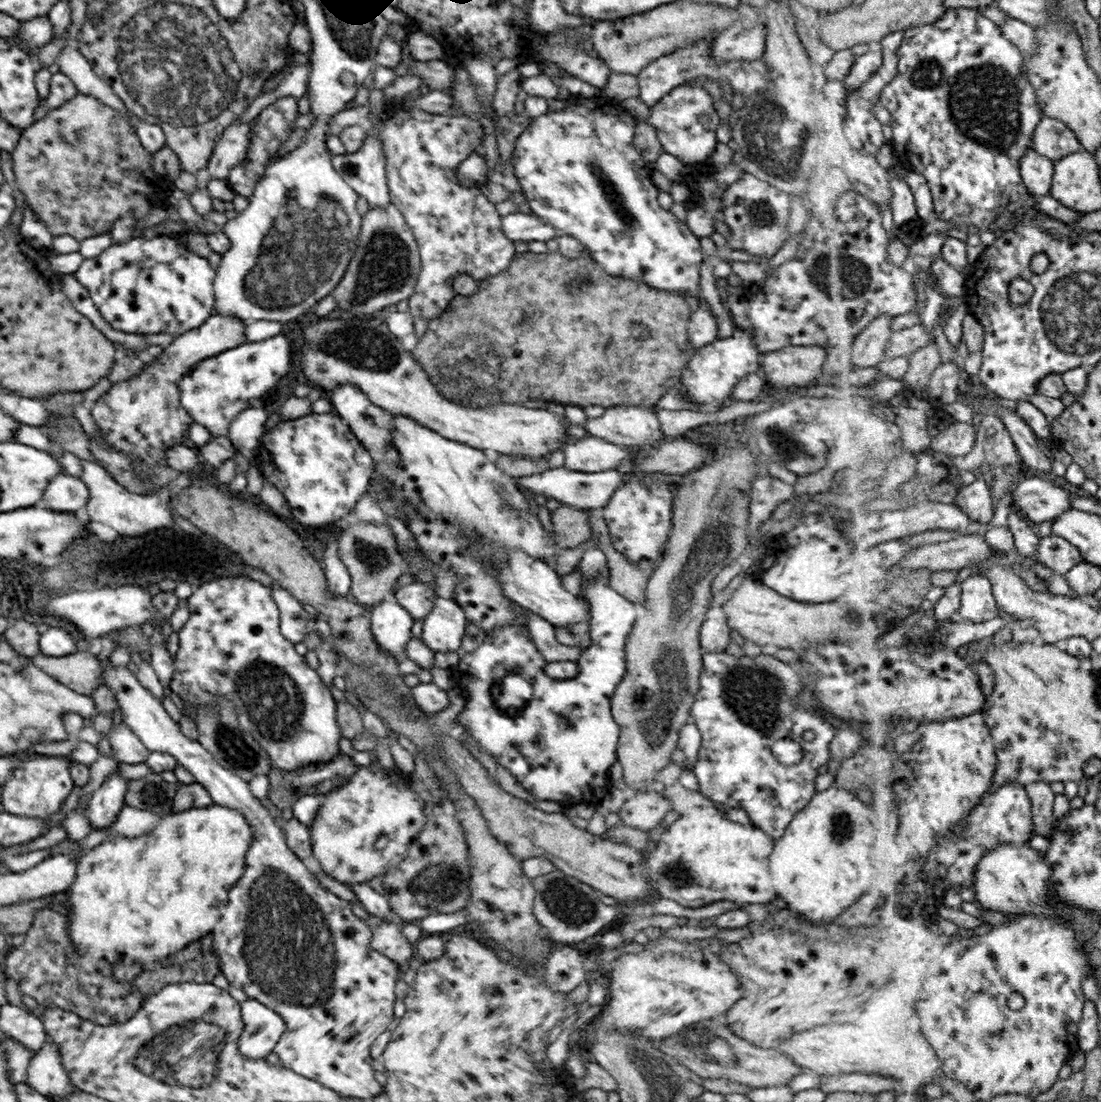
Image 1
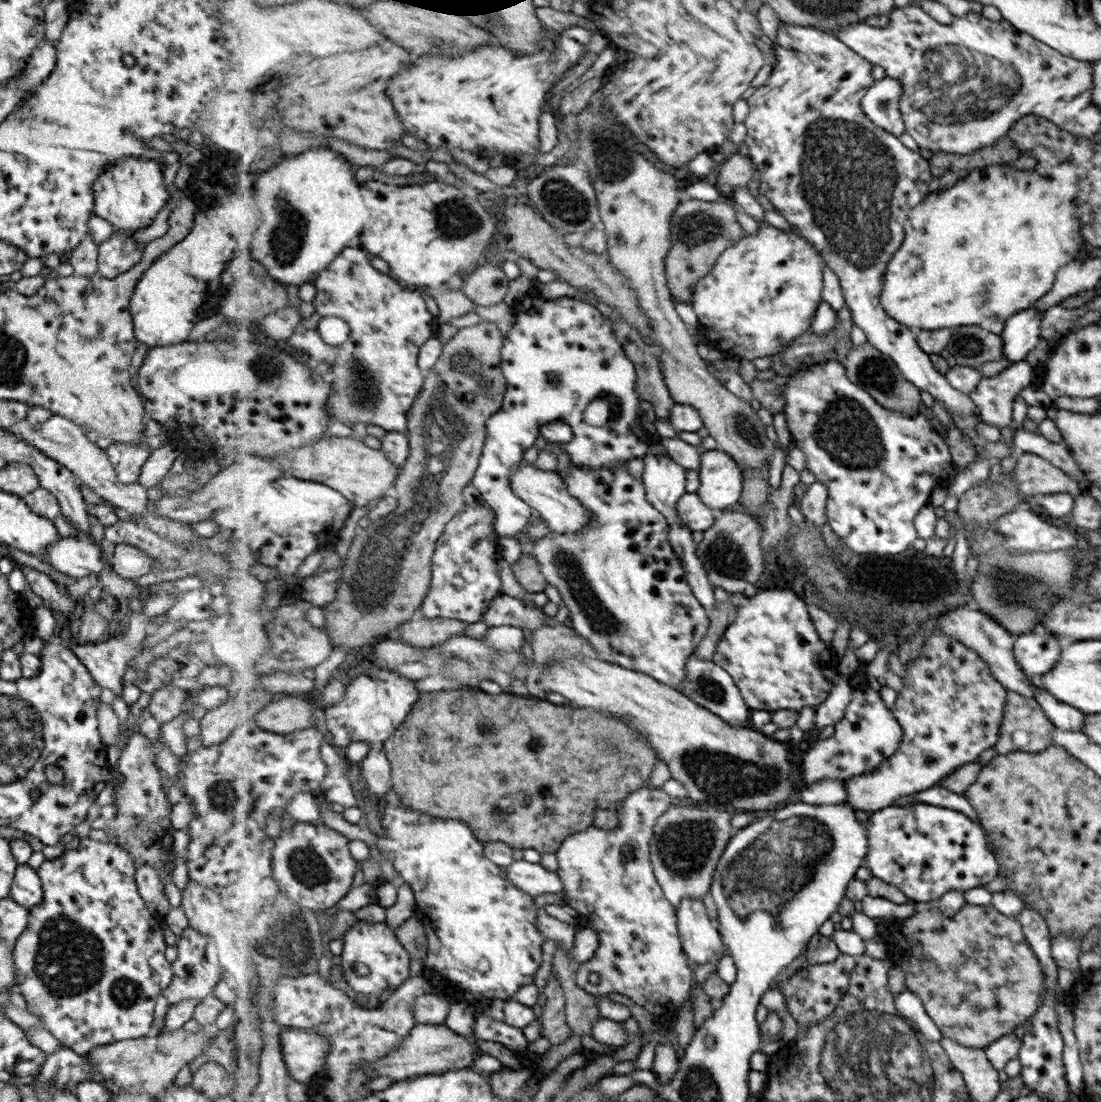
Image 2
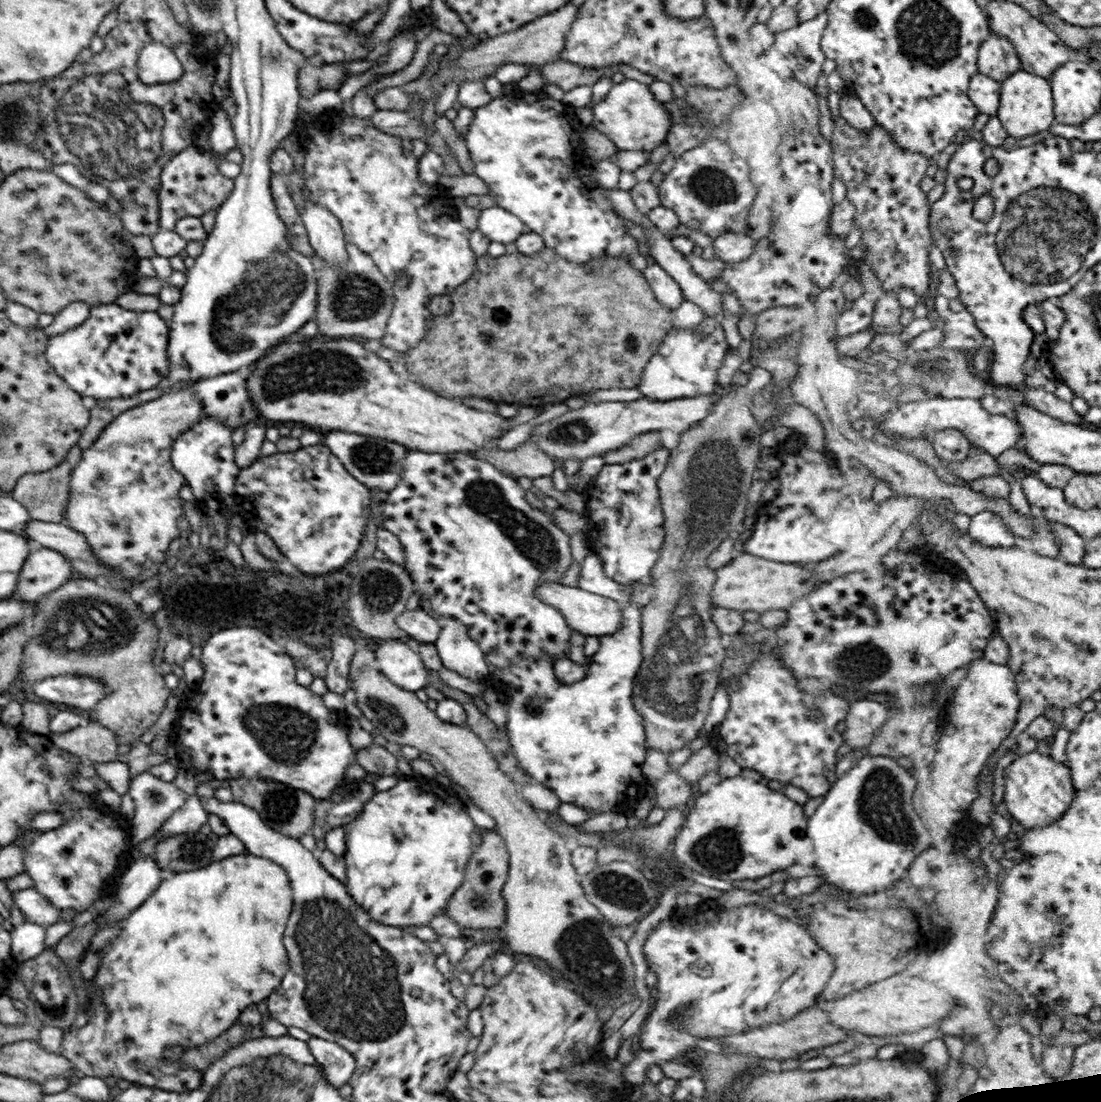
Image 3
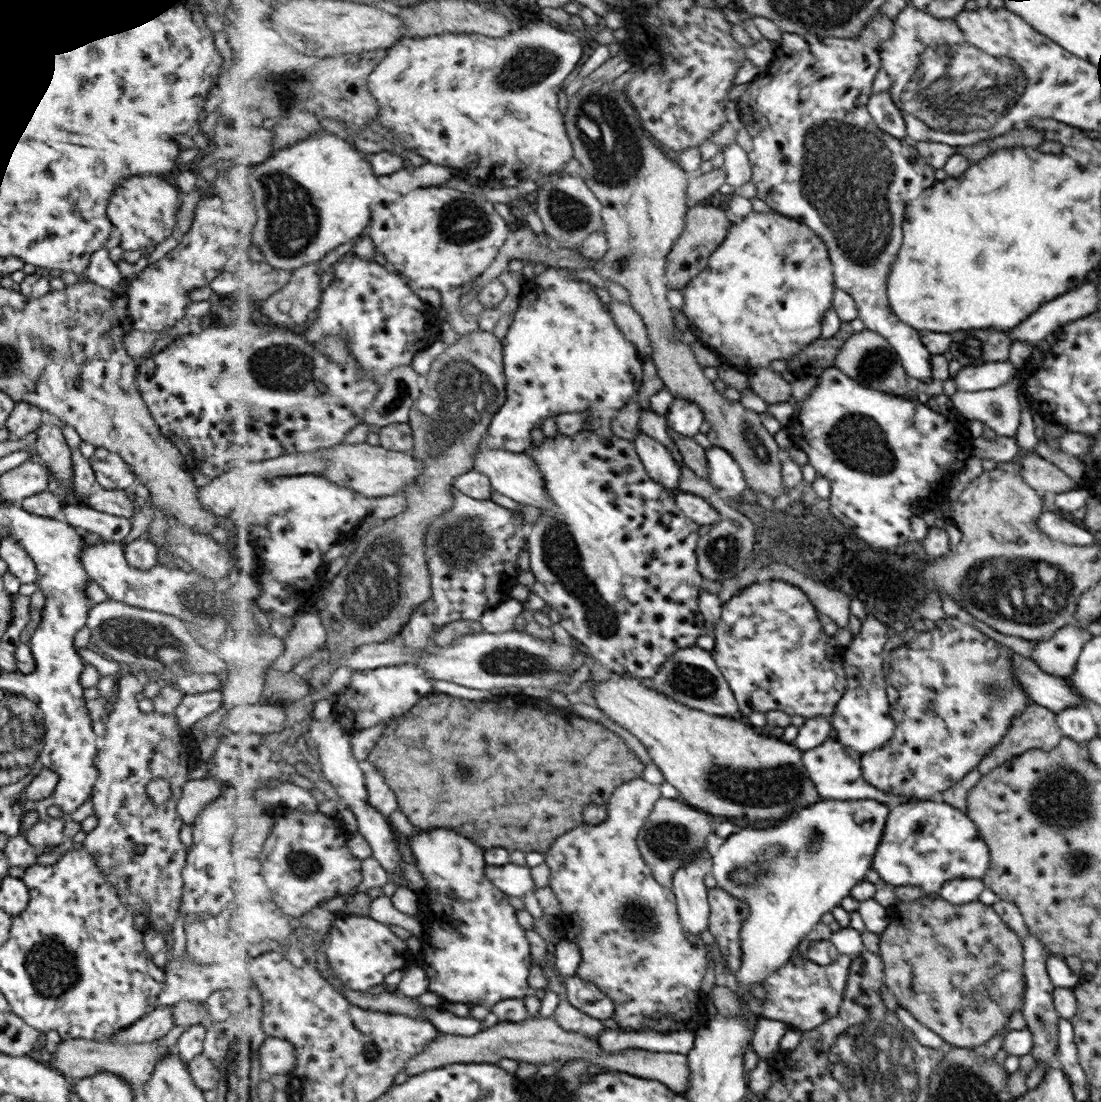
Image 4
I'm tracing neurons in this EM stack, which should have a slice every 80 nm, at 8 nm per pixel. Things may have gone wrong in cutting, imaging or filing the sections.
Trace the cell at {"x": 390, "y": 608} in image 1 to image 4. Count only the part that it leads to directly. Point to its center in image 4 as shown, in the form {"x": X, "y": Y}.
{"x": 726, "y": 474}

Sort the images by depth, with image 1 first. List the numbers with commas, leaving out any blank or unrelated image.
1, 2, 3, 4

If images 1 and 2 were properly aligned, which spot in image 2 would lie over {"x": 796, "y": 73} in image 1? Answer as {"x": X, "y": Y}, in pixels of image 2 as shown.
{"x": 262, "y": 1005}

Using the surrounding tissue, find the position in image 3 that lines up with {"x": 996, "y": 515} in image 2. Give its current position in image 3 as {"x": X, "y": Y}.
{"x": 127, "y": 693}

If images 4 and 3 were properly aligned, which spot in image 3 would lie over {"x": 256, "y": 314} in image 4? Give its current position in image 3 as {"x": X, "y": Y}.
{"x": 893, "y": 710}

